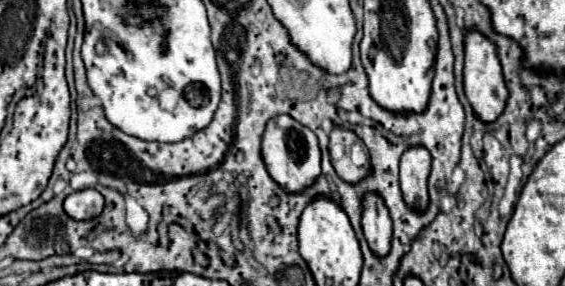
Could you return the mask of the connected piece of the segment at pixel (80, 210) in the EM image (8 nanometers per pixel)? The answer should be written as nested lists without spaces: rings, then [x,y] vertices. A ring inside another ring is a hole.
[[[94,189],[74,191],[64,199],[64,211],[76,221],[88,221],[102,213],[104,197]]]

